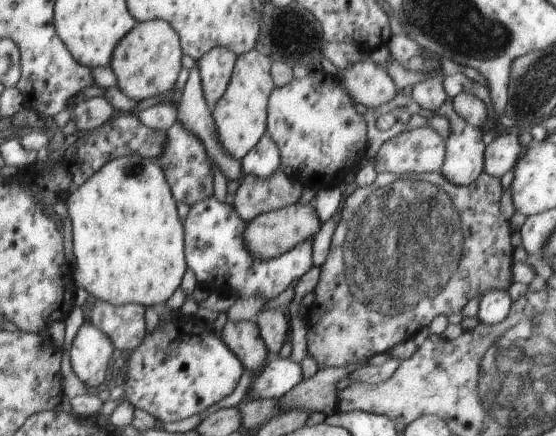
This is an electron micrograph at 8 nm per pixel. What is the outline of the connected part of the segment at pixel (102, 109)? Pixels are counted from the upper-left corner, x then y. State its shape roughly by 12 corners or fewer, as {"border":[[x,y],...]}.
{"border":[[104,96],[71,111],[78,131],[101,127],[116,114]]}

